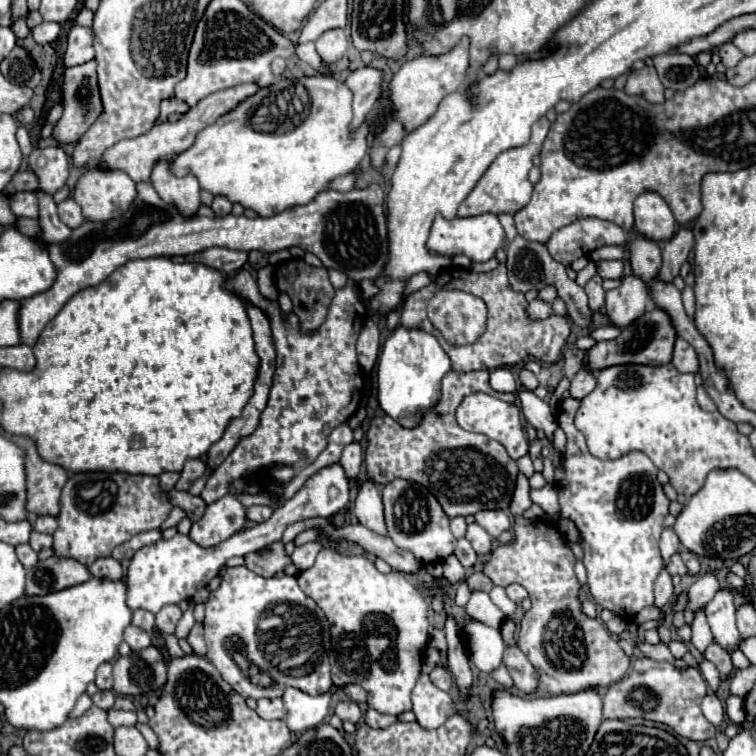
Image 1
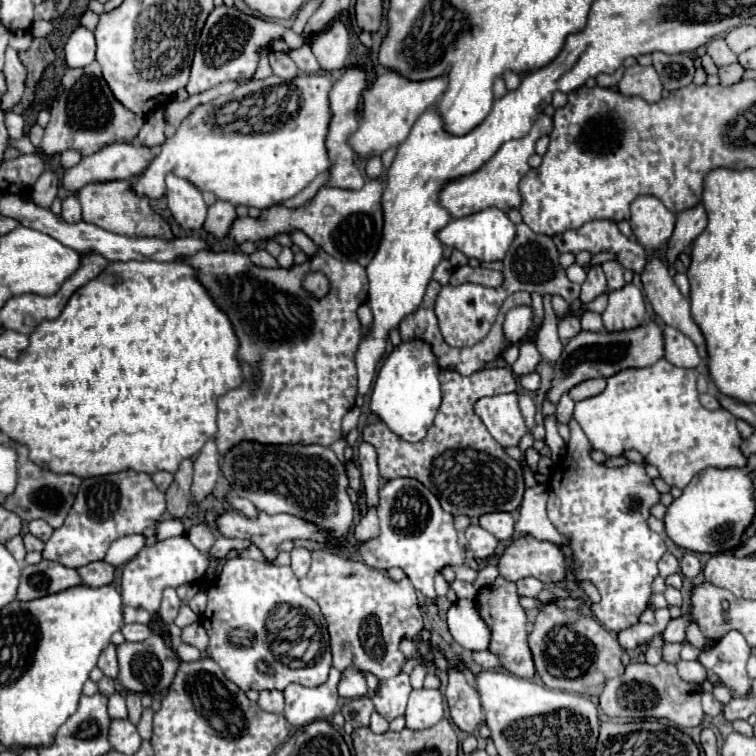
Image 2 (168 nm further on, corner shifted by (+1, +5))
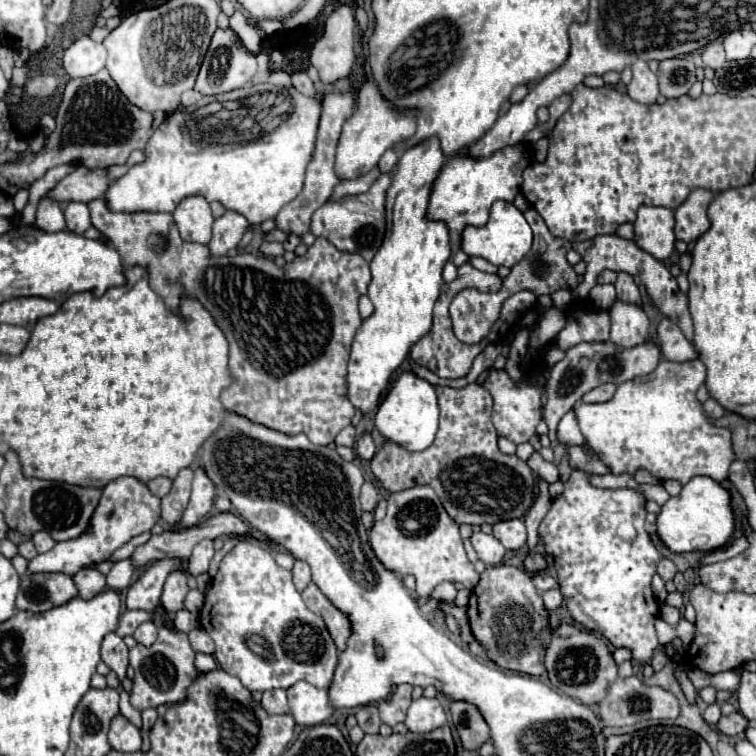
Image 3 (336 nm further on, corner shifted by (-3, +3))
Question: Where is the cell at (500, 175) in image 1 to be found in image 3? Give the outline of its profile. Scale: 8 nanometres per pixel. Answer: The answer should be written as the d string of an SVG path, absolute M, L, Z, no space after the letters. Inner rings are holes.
M524 144L516 146L506 146L500 152L492 154L490 158L474 160L464 156L464 150L460 150L452 160L446 162L442 172L438 174L432 194L430 194L430 204L428 204L428 218L430 220L444 220L450 232L460 234L464 226L484 226L490 208L496 200L512 202L516 194L520 192L522 184L522 170L530 164L528 156L524 156Z

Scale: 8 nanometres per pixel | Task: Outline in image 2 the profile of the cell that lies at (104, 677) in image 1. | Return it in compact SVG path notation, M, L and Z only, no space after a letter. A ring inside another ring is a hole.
M108 644L100 658L98 658L98 668L108 676L108 678L116 678L118 676L118 660L116 660L116 646Z

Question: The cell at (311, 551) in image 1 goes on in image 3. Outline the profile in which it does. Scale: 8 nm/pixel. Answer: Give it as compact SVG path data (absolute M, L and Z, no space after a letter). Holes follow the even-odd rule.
M296 560L294 568L292 568L292 574L294 574L294 584L296 584L296 588L298 588L300 592L302 592L302 590L310 584L310 580L312 580L310 566L308 566L306 562L302 562L302 560Z

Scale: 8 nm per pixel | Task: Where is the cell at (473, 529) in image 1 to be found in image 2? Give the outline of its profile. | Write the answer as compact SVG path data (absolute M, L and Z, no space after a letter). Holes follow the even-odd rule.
M468 526L466 528L466 540L470 542L470 550L476 558L488 558L494 554L496 546L498 546L498 540L486 532L482 526Z

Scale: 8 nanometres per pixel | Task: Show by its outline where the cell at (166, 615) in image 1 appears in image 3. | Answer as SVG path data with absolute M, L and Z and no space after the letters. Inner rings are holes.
M172 572L164 584L162 592L162 606L166 612L178 612L184 608L184 596L188 594L186 586L186 574L184 572Z

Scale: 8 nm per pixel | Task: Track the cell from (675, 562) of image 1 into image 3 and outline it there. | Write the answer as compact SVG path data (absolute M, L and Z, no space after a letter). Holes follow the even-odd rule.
M668 558L660 560L660 564L658 564L658 574L660 574L660 578L662 578L664 582L672 580L672 578L676 576L676 572L678 572L678 568L676 568L676 564L674 564L672 560L668 560Z

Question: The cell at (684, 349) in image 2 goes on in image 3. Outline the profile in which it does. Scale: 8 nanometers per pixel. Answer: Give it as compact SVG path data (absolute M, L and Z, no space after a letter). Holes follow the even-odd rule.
M664 318L658 324L658 340L660 340L660 350L666 360L672 362L690 362L698 358L698 350L686 336L680 332L678 324L672 322L670 318Z

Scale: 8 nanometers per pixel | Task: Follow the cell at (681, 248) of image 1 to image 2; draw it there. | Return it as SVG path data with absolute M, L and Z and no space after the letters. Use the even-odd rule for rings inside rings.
M702 202L676 214L676 228L674 228L672 238L668 240L668 262L670 264L706 228L706 224L708 224L708 216L706 216Z

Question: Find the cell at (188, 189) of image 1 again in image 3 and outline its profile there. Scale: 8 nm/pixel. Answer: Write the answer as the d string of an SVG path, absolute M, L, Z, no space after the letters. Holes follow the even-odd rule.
M188 196L174 210L174 222L180 230L180 236L188 242L208 244L212 234L214 216L204 196Z

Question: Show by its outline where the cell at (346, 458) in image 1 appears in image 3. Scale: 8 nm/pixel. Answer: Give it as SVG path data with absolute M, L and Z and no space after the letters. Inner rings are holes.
M364 482L364 486L362 486L362 494L360 494L360 502L362 502L362 510L372 512L372 510L376 508L378 492L376 492L376 488L374 488L370 482Z

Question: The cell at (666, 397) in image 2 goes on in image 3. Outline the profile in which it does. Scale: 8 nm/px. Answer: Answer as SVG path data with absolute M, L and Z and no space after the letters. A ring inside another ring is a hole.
M662 360L650 376L634 378L620 384L610 402L580 404L574 408L574 412L588 446L600 456L600 460L612 470L612 474L634 474L638 468L644 468L660 480L678 480L680 484L686 484L698 474L710 476L716 482L724 482L728 478L728 468L734 460L732 432L728 432L728 428L712 424L702 412L702 404L696 398L696 390L704 380L706 366L700 360L682 364Z

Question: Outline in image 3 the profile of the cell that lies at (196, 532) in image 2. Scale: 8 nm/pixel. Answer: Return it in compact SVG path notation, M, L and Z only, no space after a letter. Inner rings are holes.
M202 540L202 542L196 544L196 548L192 550L188 572L190 572L192 576L198 576L198 574L202 574L202 572L208 572L208 566L210 566L212 556L214 556L212 540Z

